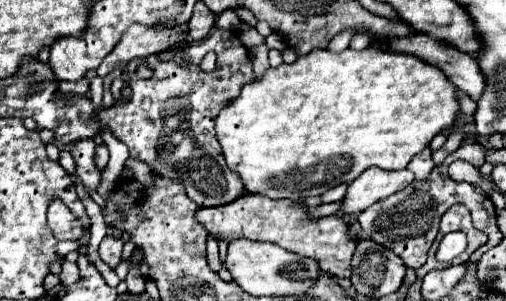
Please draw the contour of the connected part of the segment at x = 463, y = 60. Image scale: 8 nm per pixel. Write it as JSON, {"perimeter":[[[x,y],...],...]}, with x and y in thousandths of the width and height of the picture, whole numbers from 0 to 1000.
{"perimeter":[[[846,116],[771,136],[767,163],[787,176],[818,176],[822,189],[834,189],[834,203],[870,223],[893,262],[893,276],[901,276],[901,289],[925,309],[937,336],[945,336],[957,309],[960,289],[957,243],[945,203],[917,169],[905,169],[874,136],[858,136]]]}

